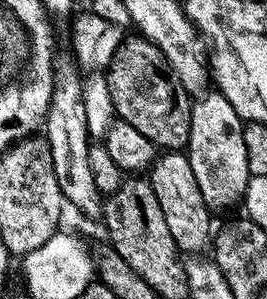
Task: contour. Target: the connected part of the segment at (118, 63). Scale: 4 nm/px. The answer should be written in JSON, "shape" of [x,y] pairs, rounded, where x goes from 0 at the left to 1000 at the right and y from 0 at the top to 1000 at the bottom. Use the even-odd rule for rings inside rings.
{"shape":[[[521,114],[483,117],[449,144],[442,167],[427,167],[427,194],[401,204],[397,251],[423,368],[446,398],[487,408],[487,421],[513,428],[517,448],[547,448],[588,498],[700,498],[719,334],[592,154]]]}

